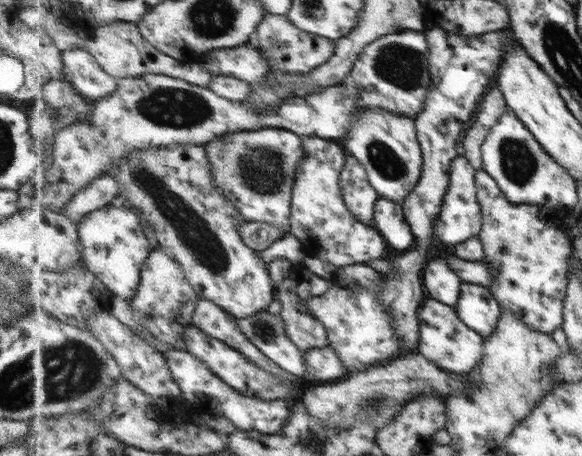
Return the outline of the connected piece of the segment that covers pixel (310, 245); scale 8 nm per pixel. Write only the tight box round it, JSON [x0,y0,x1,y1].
[292,137,390,268]

